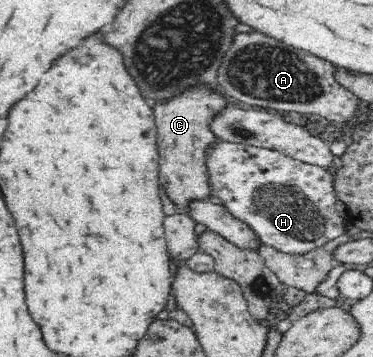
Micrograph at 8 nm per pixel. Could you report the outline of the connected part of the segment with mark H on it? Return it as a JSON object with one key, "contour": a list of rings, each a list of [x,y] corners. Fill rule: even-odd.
{"contour":[[[221,140],[209,143],[204,155],[211,194],[219,197],[227,213],[244,222],[263,243],[286,253],[299,254],[346,233],[349,223],[336,209],[338,200],[334,193],[333,177],[327,168],[297,160],[278,150]]]}

